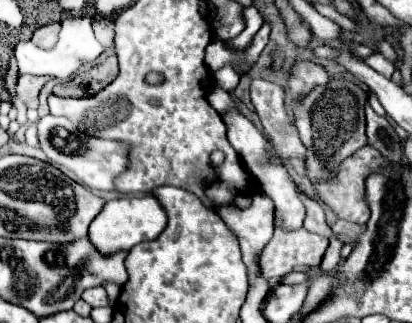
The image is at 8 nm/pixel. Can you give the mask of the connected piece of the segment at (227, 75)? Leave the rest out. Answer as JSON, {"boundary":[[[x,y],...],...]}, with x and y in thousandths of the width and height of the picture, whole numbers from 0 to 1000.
{"boundary":[[[544,204],[524,223],[515,223],[510,241],[515,241],[519,266],[534,266],[539,279],[553,279],[553,291],[568,291],[568,279],[578,266],[578,248],[583,248],[583,235],[558,204]]]}

